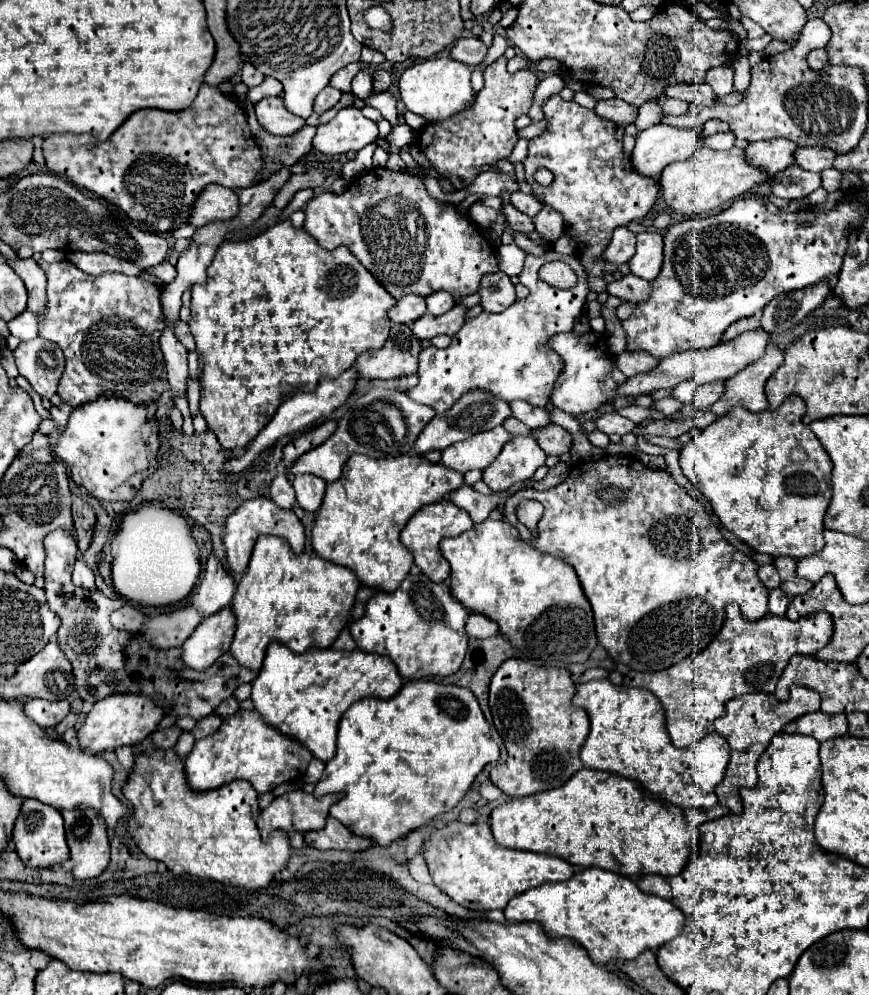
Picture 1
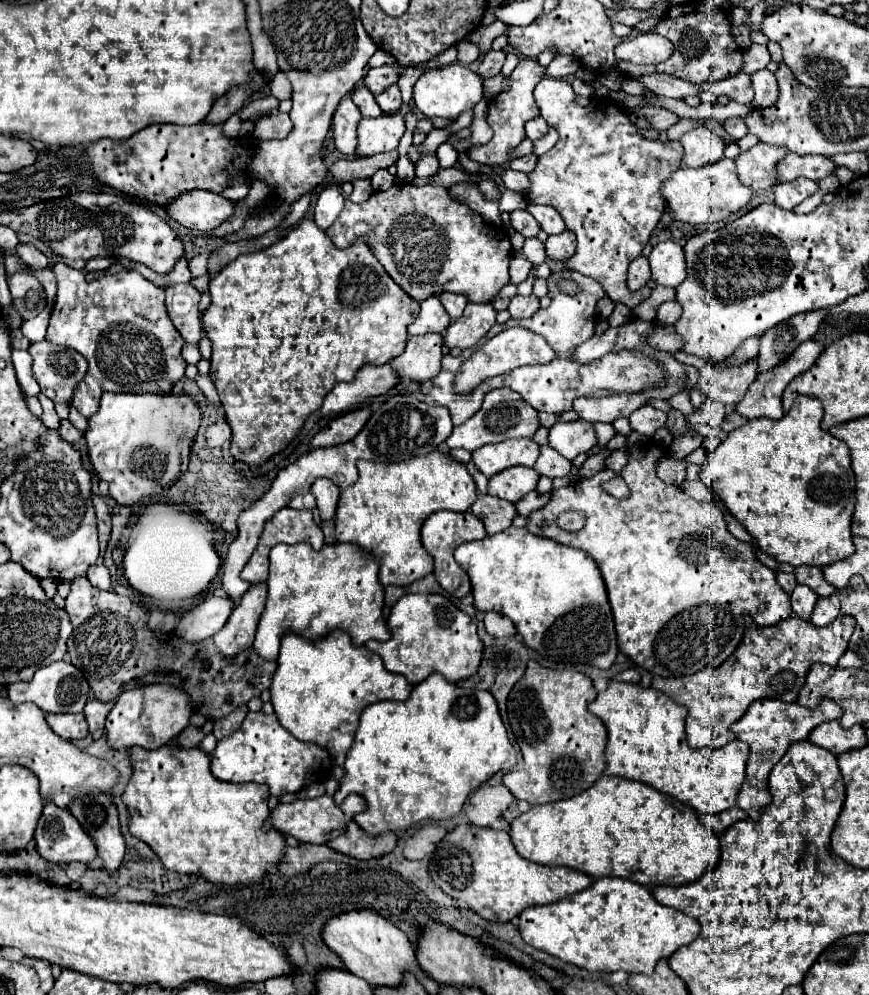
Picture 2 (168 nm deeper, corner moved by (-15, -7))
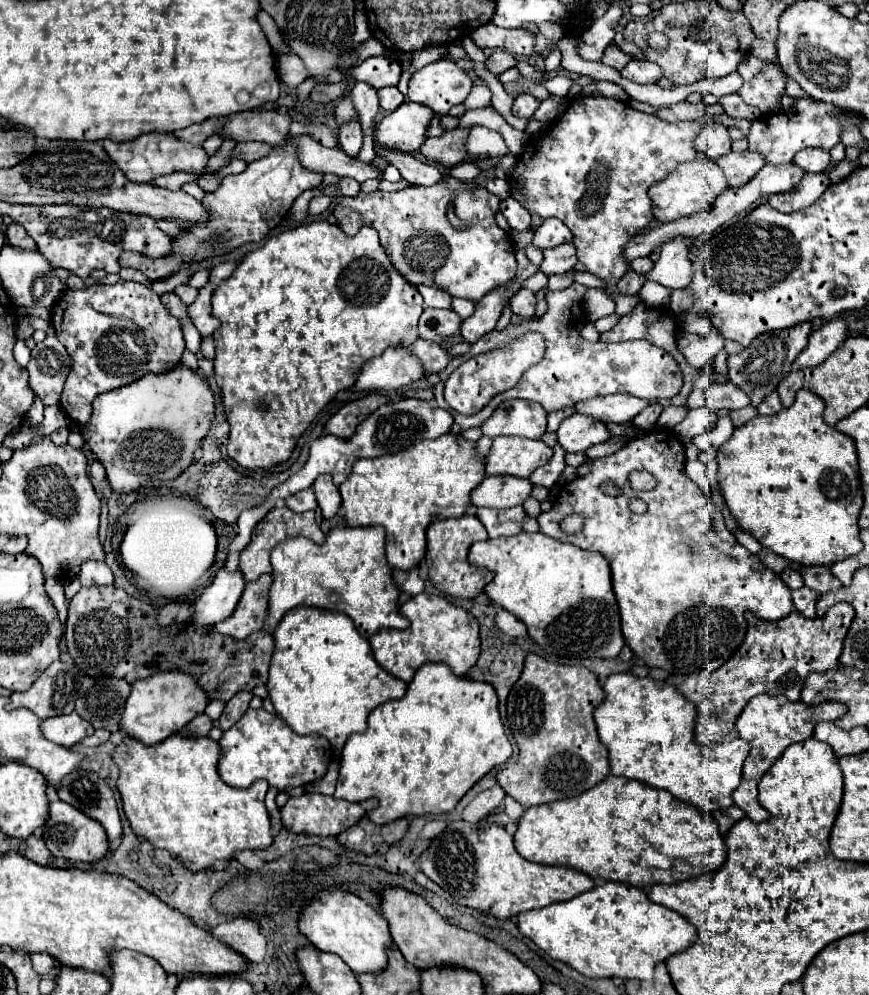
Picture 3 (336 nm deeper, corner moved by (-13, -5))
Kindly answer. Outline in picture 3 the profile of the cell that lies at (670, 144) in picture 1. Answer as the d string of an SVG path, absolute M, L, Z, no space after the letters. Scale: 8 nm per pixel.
M711 119L703 125L703 131L695 139L695 149L705 153L709 159L717 159L731 151L729 129L721 123L713 123Z

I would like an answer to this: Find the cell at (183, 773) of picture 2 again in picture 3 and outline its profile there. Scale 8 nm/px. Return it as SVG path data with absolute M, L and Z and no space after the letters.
M125 735L121 745L113 751L113 761L119 767L117 789L121 793L123 811L133 827L133 831L151 841L157 849L173 853L181 863L193 871L203 871L217 859L231 859L237 849L265 849L273 843L271 821L265 809L265 793L269 785L265 781L255 781L247 789L229 787L217 771L221 747L209 737L183 737L171 735L157 745L141 745L141 741Z

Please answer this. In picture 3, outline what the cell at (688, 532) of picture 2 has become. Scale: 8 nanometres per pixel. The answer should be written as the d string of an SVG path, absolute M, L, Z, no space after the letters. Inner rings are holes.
M671 431L643 435L635 441L629 441L621 451L601 459L589 459L587 463L591 467L589 473L565 485L559 497L555 499L553 509L541 513L537 521L541 533L565 543L573 543L585 551L599 551L609 561L625 643L631 647L631 651L635 651L637 657L645 661L647 667L661 667L675 675L689 675L703 669L717 671L725 661L735 655L737 647L745 637L745 611L755 613L759 619L777 621L795 609L791 601L791 589L781 581L777 573L767 569L757 555L737 543L735 535L731 535L723 527L721 515L713 511L717 507L707 501L705 491L687 477L685 449ZM635 469L645 469L653 473L659 485L647 493L633 491L629 485L629 473ZM607 481L615 483L621 489L617 497L601 493L601 485L605 485ZM631 497L643 499L649 509L643 515L633 515L627 507L627 501ZM571 513L579 513L585 519L583 529L579 533L565 533L559 527L559 523Z

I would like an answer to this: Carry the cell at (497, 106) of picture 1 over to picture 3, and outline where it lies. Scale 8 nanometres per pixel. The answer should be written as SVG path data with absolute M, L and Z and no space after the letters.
M523 93L519 97L515 97L513 103L513 115L515 117L533 117L533 113L537 111L537 107L541 105L541 101L529 93Z

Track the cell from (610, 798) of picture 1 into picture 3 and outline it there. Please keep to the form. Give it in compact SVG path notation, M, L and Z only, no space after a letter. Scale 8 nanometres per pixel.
M609 775L593 789L573 799L561 799L529 807L519 819L515 833L515 849L519 851L521 857L533 863L573 867L597 881L605 879L627 885L643 883L637 885L643 889L657 883L677 883L691 879L695 875L709 873L713 869L719 869L727 859L725 843L717 829L715 819L707 819L697 807L679 801L667 791L617 775Z

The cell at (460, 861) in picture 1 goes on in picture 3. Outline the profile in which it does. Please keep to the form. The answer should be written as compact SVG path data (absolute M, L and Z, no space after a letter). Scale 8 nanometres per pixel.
M487 819L477 823L451 821L423 851L419 867L431 881L445 889L455 903L491 913L497 919L509 919L521 911L569 901L595 887L595 881L577 869L539 865L523 859L515 851L513 837L505 827Z

